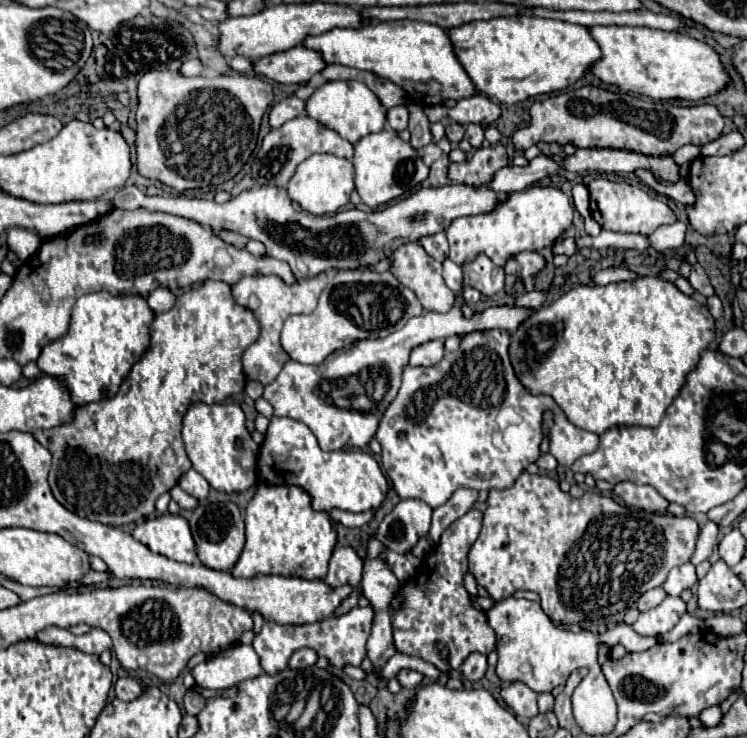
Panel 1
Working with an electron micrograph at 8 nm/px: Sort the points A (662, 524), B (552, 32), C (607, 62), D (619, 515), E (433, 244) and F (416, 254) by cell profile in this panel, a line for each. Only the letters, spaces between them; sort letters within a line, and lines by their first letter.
A D
B
C
E
F

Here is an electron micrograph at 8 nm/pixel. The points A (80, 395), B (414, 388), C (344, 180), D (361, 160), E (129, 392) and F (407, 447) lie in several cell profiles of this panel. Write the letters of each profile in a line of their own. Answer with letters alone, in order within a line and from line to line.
A
B F
C
D
E

